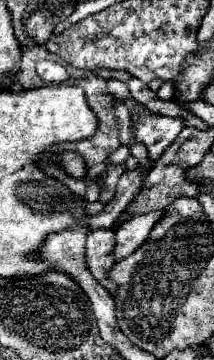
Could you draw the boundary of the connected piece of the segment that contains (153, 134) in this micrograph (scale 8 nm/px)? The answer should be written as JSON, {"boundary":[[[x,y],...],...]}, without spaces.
{"boundary":[[[146,108],[134,110],[132,118],[138,120],[136,138],[146,144],[150,162],[156,162],[160,158],[160,154],[172,144],[172,140],[184,128],[184,120],[182,118],[156,116],[156,114],[150,114]]]}

